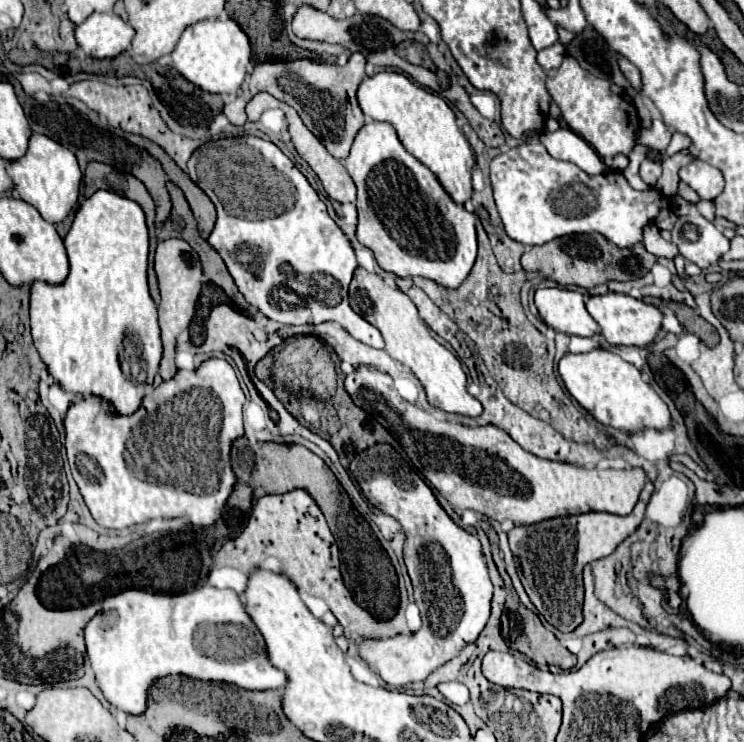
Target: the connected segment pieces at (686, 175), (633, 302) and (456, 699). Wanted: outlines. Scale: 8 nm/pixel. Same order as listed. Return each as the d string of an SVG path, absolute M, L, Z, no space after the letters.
M702 160L681 168L679 177L686 184L690 184L704 200L714 200L724 188L722 172L714 166L710 166L708 162L702 162Z
M608 292L602 296L588 296L586 308L590 316L598 322L604 338L616 346L648 346L652 344L662 326L662 312L656 306L646 304L644 300L632 298L628 294Z
M442 682L438 684L440 694L446 698L448 704L466 704L470 700L468 688L460 682Z

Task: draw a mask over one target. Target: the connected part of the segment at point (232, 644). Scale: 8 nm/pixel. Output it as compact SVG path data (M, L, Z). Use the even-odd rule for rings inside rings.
M210 584L184 594L160 594L150 590L122 590L104 598L102 610L88 622L84 628L88 658L96 674L96 682L104 692L106 700L116 708L122 708L128 714L140 714L146 708L146 690L148 686L162 676L186 674L198 680L216 680L232 682L246 690L268 690L284 686L284 672L268 664L264 656L264 640L250 616L244 612L244 606L234 590L220 590Z

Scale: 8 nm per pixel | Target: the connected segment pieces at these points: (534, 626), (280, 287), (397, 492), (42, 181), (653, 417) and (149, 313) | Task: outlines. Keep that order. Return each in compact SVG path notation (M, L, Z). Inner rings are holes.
M506 584L506 590L508 590L508 598L506 598L506 604L504 604L504 612L506 612L508 622L510 622L508 632L504 632L506 644L512 650L518 650L518 652L530 656L534 662L556 664L560 668L572 668L572 666L576 666L576 656L570 650L566 650L564 646L560 646L558 638L540 622L540 618L520 602L516 590L510 584Z
M258 136L220 138L206 142L190 156L188 176L206 192L218 210L218 220L208 242L226 262L246 302L256 306L264 316L282 324L320 324L334 320L342 324L356 340L372 348L384 348L380 332L358 316L348 304L348 284L358 266L348 238L328 216L326 204L318 198L306 176L276 144ZM286 292L296 294L298 298L292 304L282 306L284 300L280 296Z
M374 444L362 450L352 458L348 472L372 506L402 524L406 534L404 564L414 586L414 600L422 614L422 628L412 636L366 638L358 642L358 654L386 684L406 686L410 682L422 682L432 670L456 656L464 644L476 640L488 620L492 582L480 540L452 522L434 498L430 486L402 456L398 466L398 452L390 444Z
M32 134L28 152L12 162L6 162L6 172L14 182L14 190L20 194L20 198L28 204L32 204L44 220L58 224L64 220L64 216L76 206L78 202L78 190L82 172L78 168L76 156L64 148L62 144L54 142L48 136Z
M596 348L586 354L568 352L562 356L558 372L566 390L580 402L580 406L606 426L624 430L628 434L642 428L662 430L670 426L668 406L654 392L654 388L642 380L640 370L610 350Z
M96 190L90 198L86 198L74 214L72 226L64 238L68 250L70 272L64 282L48 284L48 282L32 282L30 286L30 326L34 346L48 366L48 372L62 384L66 392L74 392L80 396L98 394L114 404L120 414L132 414L140 406L140 400L146 394L146 388L152 386L152 380L158 372L158 364L162 358L160 344L160 328L156 318L156 304L150 298L146 266L148 266L149 235L142 208L116 192ZM126 332L136 332L138 340L144 348L144 366L146 380L130 382L120 372L118 352L120 340L124 340Z

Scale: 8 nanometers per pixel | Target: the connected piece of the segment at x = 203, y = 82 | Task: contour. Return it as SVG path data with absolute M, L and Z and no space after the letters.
M214 18L200 20L182 32L172 52L172 62L174 68L198 88L204 88L206 92L214 94L230 94L240 90L240 84L248 74L250 54L250 40L246 32L240 28L240 24L232 18Z

